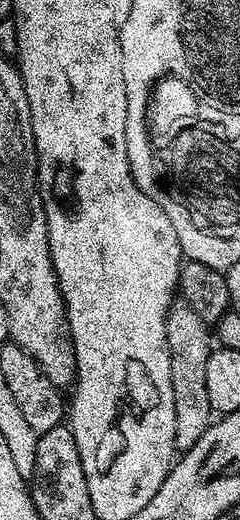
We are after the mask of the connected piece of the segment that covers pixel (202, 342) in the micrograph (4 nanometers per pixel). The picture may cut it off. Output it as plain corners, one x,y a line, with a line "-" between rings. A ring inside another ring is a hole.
172,303
167,309
167,345
171,355
171,377
173,378
173,438
180,453
188,452
207,432
213,423
213,413
209,402
209,393
205,391
205,366
213,351
213,336
209,326
188,304

